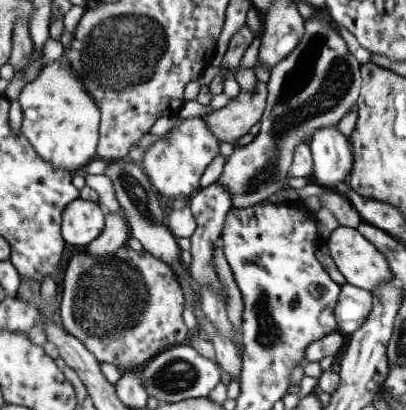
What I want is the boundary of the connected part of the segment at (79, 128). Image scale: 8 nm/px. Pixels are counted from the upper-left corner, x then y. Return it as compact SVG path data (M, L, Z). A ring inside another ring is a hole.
M62 54L54 61L46 63L32 81L22 86L17 101L22 115L19 131L26 137L26 141L32 145L40 159L53 169L75 173L97 158L95 147L98 139L100 109L96 101L84 91L80 77L74 75L74 71L70 69L68 61L62 57Z

